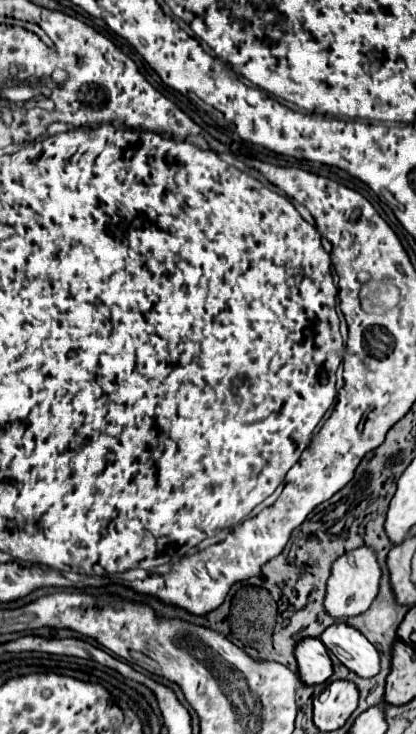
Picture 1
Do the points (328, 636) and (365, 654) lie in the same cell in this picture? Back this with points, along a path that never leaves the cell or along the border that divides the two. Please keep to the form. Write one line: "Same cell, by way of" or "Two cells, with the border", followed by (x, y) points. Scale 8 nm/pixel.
Same cell, by way of (347, 644)

